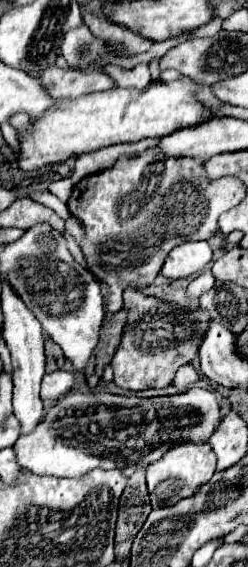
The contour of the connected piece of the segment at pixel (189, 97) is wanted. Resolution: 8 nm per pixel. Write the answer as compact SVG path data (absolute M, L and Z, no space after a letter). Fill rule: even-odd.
M182 76L174 82L152 82L144 90L112 88L76 100L62 100L38 118L30 132L20 134L18 166L32 172L66 160L72 154L94 152L120 142L138 142L142 138L162 138L176 130L208 122L216 118L216 112L196 98L198 86L192 78Z

